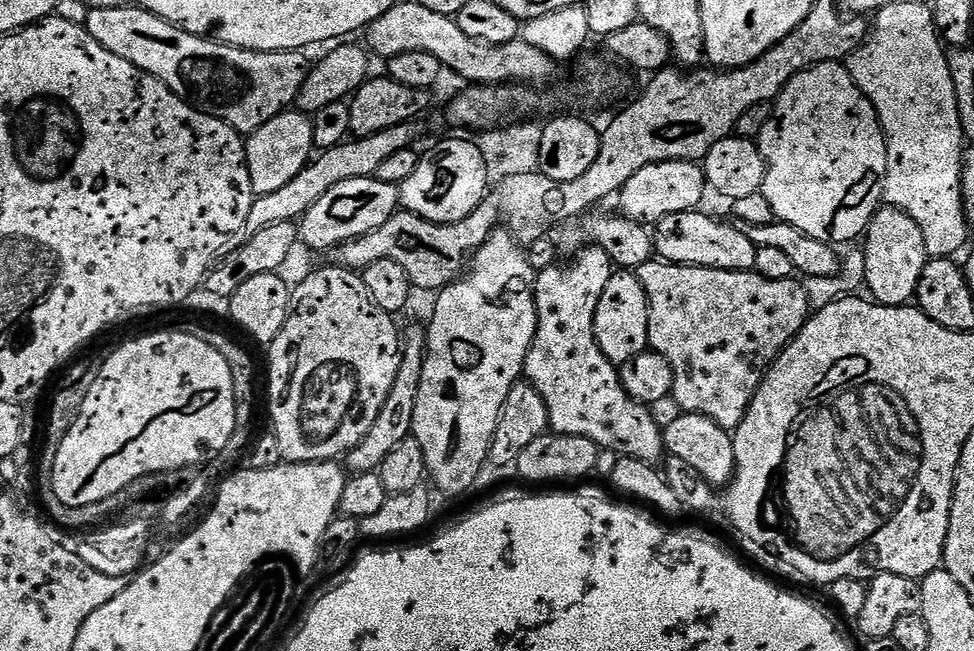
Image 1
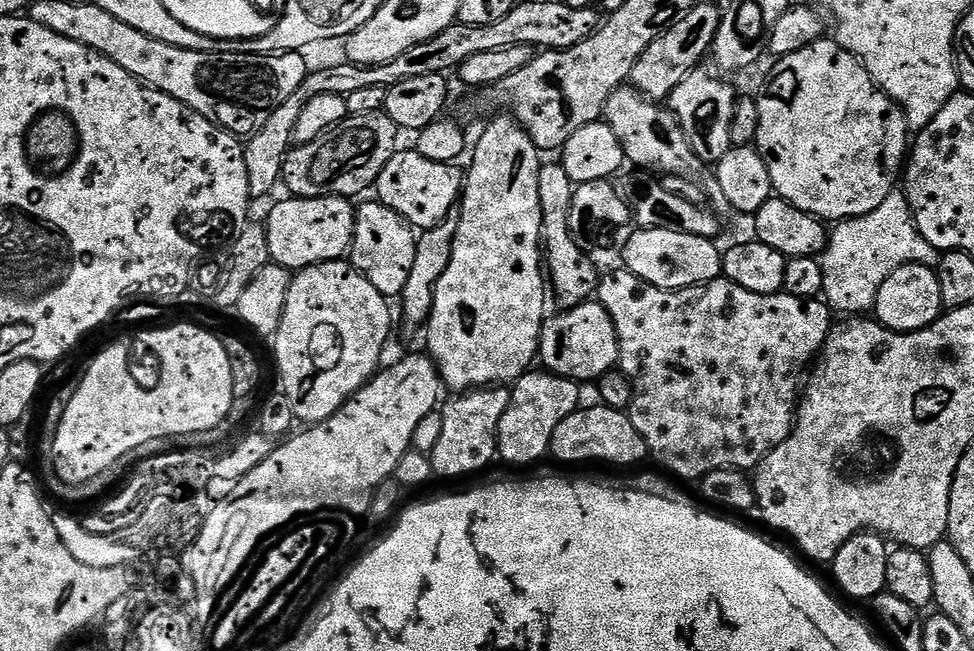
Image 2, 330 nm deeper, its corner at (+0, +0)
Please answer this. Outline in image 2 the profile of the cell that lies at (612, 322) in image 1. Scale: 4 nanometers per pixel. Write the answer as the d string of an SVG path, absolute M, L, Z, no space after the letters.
M598 302L579 304L573 308L557 311L557 316L549 315L540 331L540 351L538 360L547 371L555 376L565 376L568 380L585 382L584 380L599 381L602 374L613 371L620 362L620 343L614 322L610 314Z

